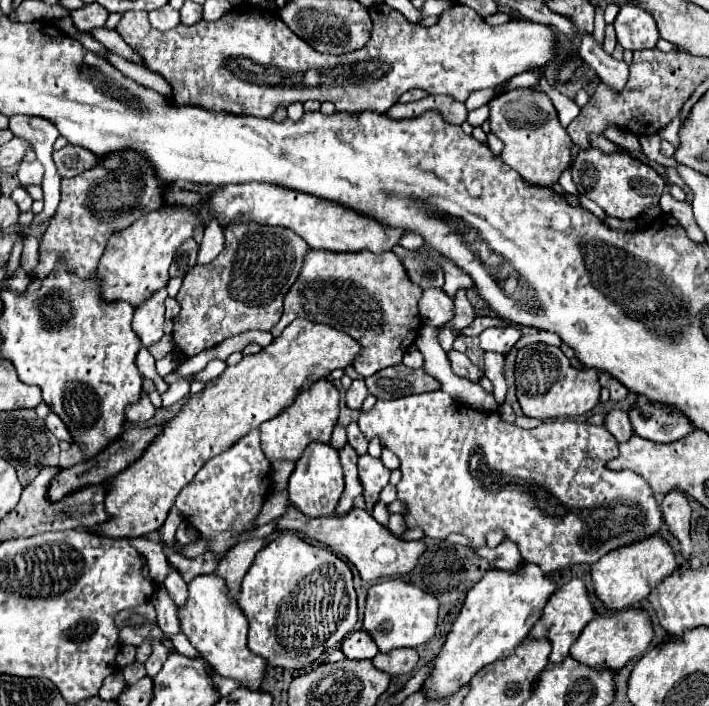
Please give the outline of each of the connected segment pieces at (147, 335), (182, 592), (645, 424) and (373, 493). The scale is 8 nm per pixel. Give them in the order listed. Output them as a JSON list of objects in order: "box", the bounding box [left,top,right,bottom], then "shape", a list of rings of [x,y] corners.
[{"box":[133,290,167,348],"shape":[[[159,290],[155,292],[155,296],[151,300],[147,300],[147,304],[139,306],[135,310],[133,316],[133,332],[139,336],[141,344],[145,348],[153,346],[155,342],[159,342],[163,338],[163,314],[165,314],[165,298],[167,298],[167,290]]]},{"box":[163,568,187,608],"shape":[[[173,568],[173,570],[171,570],[171,574],[165,578],[163,586],[167,588],[169,596],[173,598],[173,602],[175,602],[179,608],[187,602],[187,584],[183,582],[181,574],[179,574],[175,568]]]},{"box":[629,402,693,442],"shape":[[[651,402],[633,406],[629,418],[635,434],[653,442],[675,442],[693,430],[691,422],[679,410]]]},{"box":[359,454,391,512],"shape":[[[369,454],[359,458],[359,478],[365,488],[363,496],[367,502],[367,512],[373,510],[375,502],[379,500],[379,492],[389,484],[389,476],[391,476],[391,470],[385,468],[381,460],[371,458]]]}]

